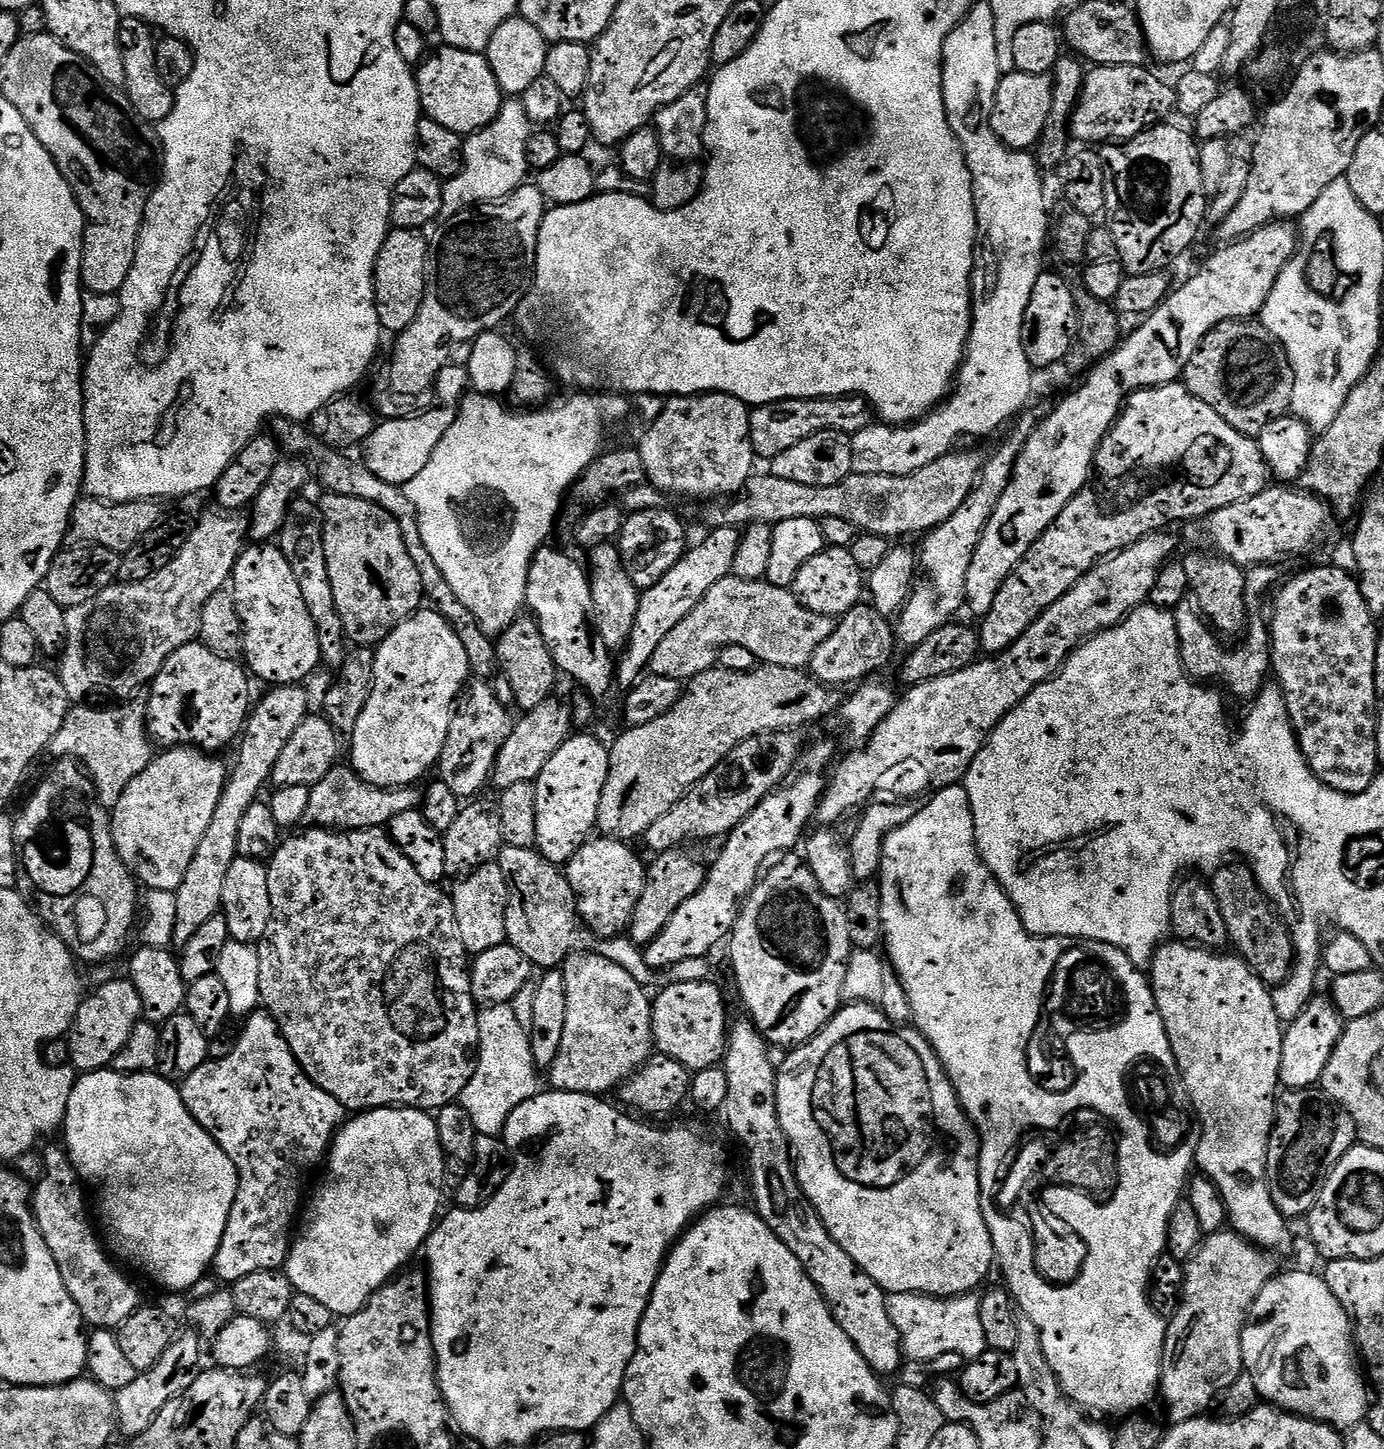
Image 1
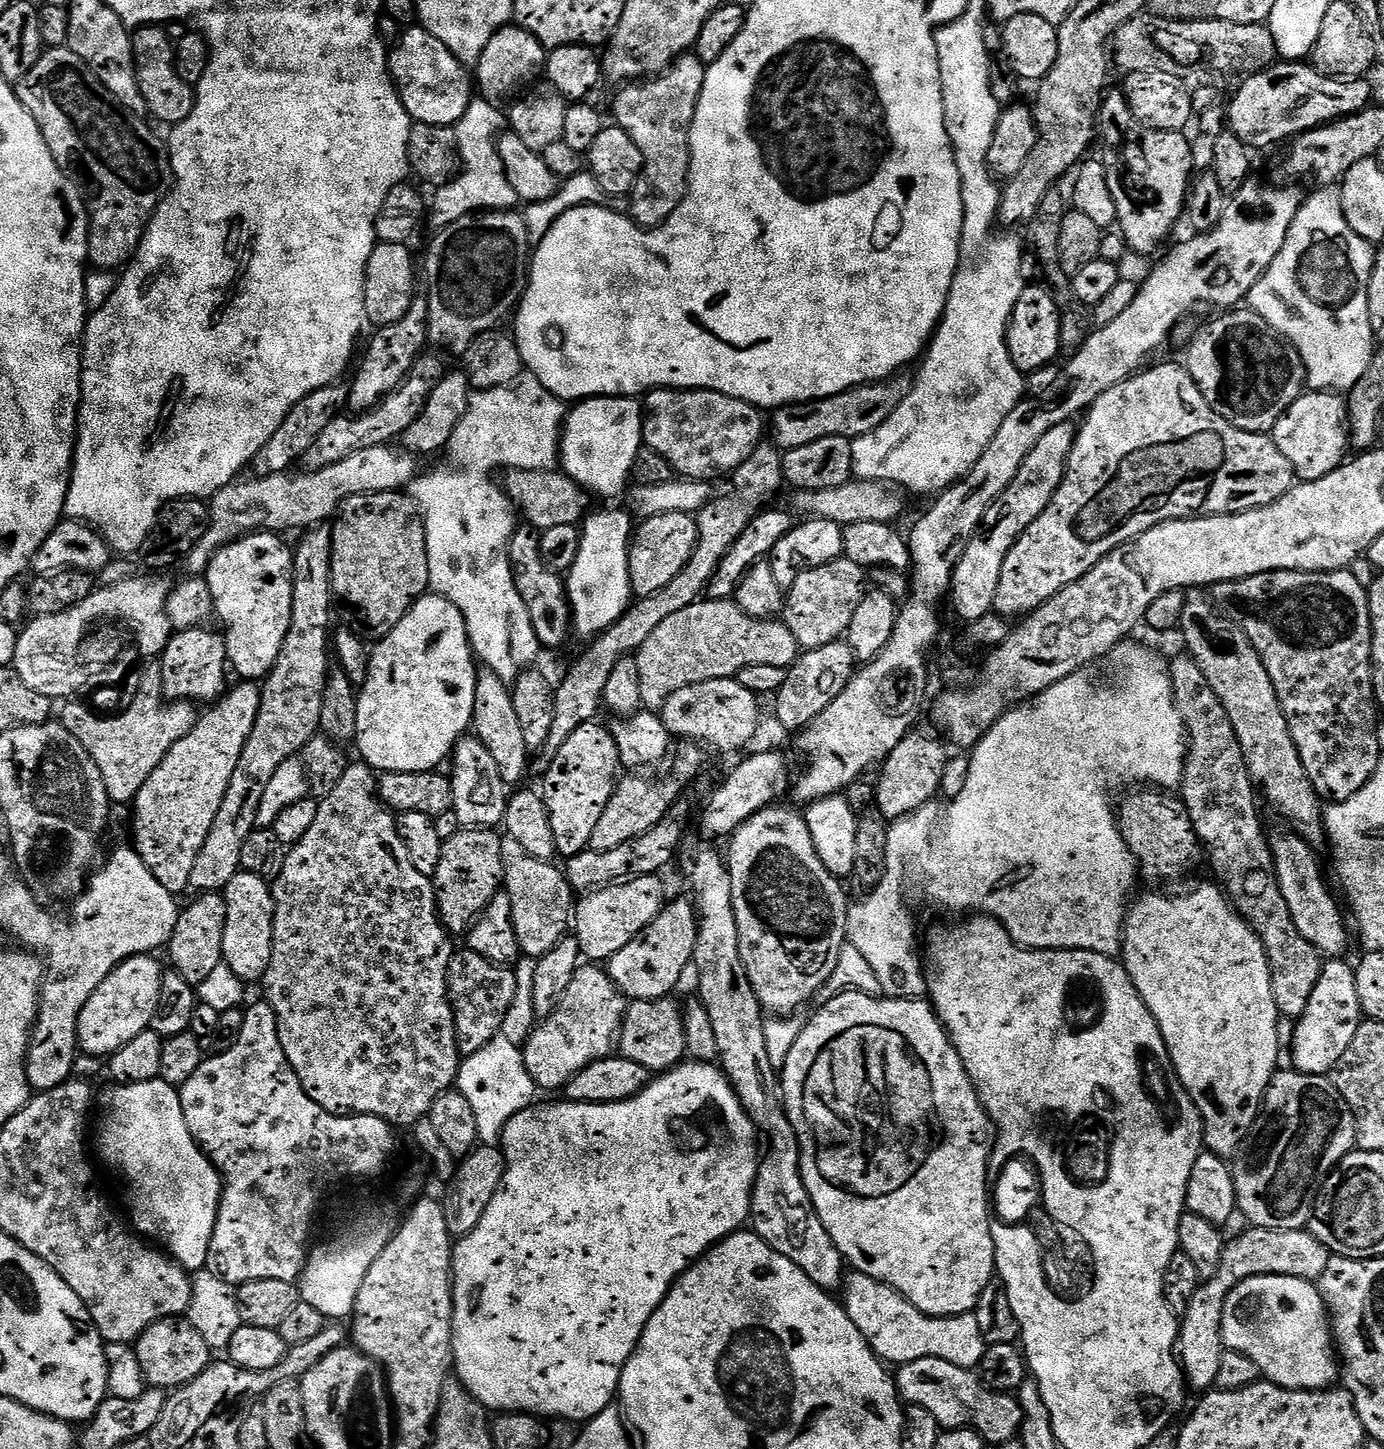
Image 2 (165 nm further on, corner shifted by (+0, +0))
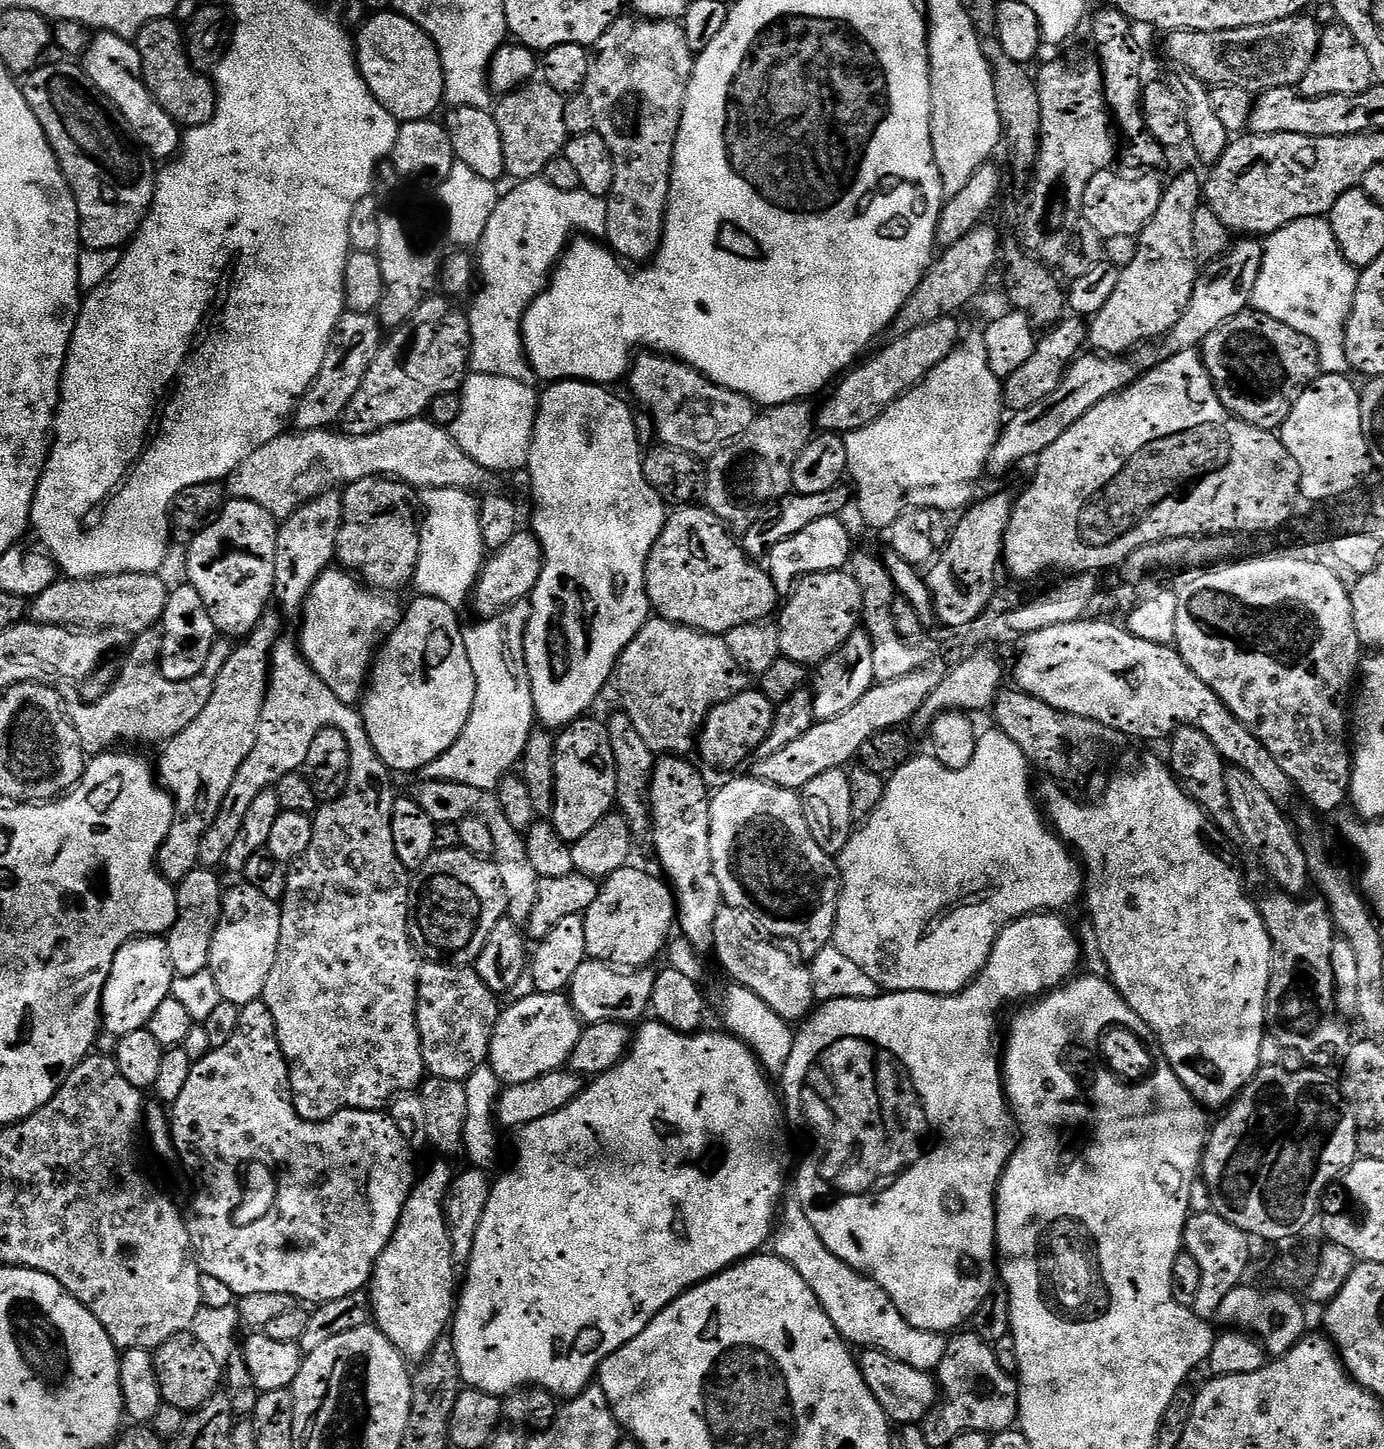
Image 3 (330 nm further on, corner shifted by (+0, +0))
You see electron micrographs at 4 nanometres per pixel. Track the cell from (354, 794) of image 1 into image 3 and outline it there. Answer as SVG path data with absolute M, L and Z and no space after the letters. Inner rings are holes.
M421 779L419 783L420 785L414 792L414 798L418 802L418 806L422 806L422 810L426 810L428 817L437 826L459 825L460 821L469 818L479 818L486 822L486 826L490 826L490 834L494 838L494 859L504 874L506 898L508 899L507 919L513 920L515 924L521 926L527 925L536 909L541 879L530 862L530 854L526 854L522 832L515 829L514 826L510 826L510 821L504 815L497 797L492 792L483 792L474 786L466 786L462 782Z

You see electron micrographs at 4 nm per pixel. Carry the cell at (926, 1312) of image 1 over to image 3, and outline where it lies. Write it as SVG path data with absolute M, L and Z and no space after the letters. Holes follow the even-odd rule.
M785 1203L782 1208L785 1220L784 1225L782 1220L774 1236L775 1255L794 1266L794 1270L806 1278L810 1290L814 1290L818 1302L834 1322L842 1339L860 1350L877 1348L898 1362L906 1362L906 1366L914 1366L914 1370L935 1373L948 1349L949 1337L943 1332L927 1332L910 1326L886 1290L879 1288L869 1276L854 1271L850 1265L842 1262L842 1258L833 1254L822 1238L818 1238L814 1226L810 1226L810 1218L806 1218L800 1203L791 1203Z

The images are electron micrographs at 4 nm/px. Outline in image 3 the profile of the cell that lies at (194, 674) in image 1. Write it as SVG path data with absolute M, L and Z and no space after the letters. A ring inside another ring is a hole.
M187 582L181 588L173 587L168 593L168 602L162 621L160 638L160 669L170 682L186 682L198 674L206 666L210 658L210 650L216 644L218 633L214 622L206 612L206 605L201 595Z

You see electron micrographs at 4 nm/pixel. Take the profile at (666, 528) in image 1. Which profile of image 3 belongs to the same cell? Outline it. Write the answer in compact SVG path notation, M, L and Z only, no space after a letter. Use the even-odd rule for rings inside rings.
M680 506L669 515L658 542L650 550L644 563L644 589L648 591L651 611L659 619L675 624L685 624L697 628L699 632L709 632L712 636L723 637L734 626L755 624L769 619L777 611L776 587L767 571L760 568L740 549L737 537L723 524L707 506Z

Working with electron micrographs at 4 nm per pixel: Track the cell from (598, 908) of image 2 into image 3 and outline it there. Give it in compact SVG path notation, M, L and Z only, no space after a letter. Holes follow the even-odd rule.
M629 866L610 874L600 884L594 906L583 915L586 950L591 959L603 960L624 970L644 970L659 952L661 955L667 949L678 920L676 898L671 887L657 876Z

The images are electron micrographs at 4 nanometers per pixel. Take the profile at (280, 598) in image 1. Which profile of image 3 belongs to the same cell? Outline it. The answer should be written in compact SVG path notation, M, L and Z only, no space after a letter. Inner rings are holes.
M229 499L207 527L191 537L185 577L201 595L219 635L246 638L263 619L275 593L278 532L279 523L268 510L249 500Z

